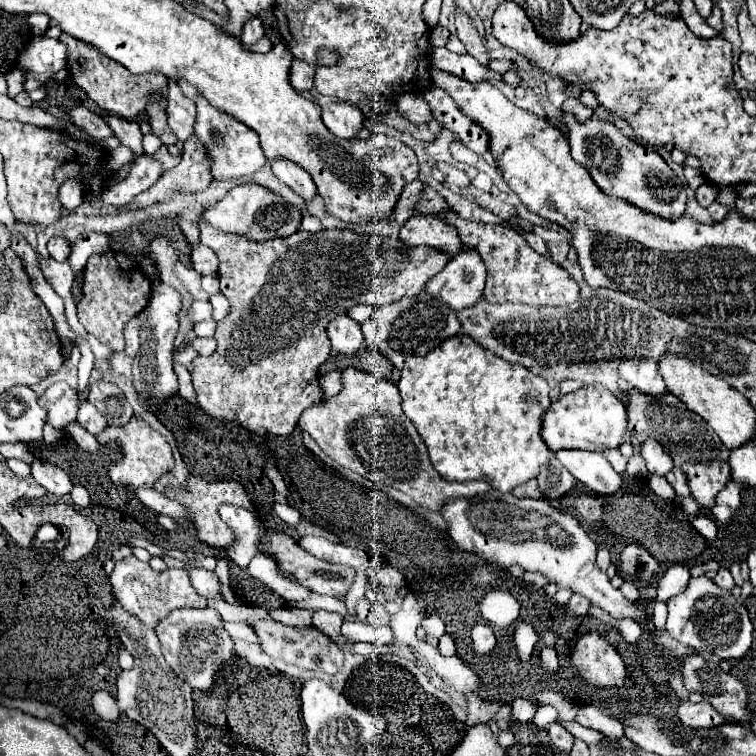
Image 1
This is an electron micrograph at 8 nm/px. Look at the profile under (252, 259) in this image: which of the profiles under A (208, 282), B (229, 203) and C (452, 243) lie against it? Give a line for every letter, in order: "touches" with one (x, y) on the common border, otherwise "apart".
A: touches (220, 282)
B: touches (244, 235)
C: touches (421, 244)

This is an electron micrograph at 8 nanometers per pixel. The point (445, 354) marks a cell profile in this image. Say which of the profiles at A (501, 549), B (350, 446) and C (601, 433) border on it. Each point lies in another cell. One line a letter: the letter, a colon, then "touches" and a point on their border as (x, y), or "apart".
A: touches (500, 491)
B: touches (427, 450)
C: touches (540, 431)

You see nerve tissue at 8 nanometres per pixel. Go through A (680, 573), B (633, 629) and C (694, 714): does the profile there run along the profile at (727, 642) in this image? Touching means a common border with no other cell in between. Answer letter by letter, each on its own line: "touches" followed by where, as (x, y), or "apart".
A: touches (682, 591)
B: apart
C: apart

